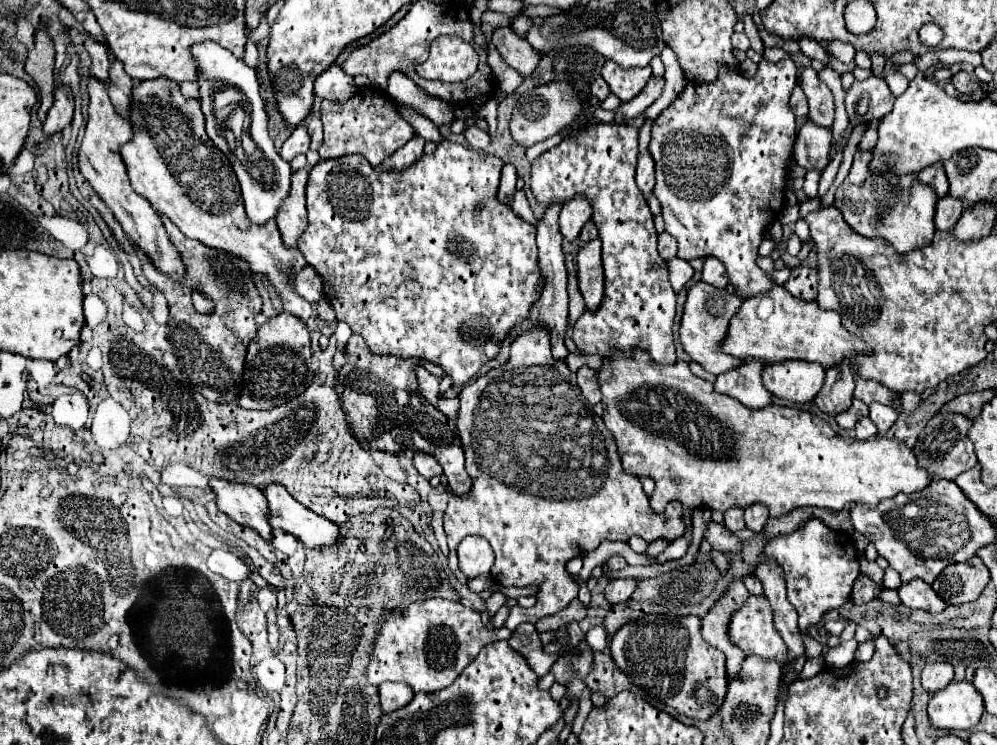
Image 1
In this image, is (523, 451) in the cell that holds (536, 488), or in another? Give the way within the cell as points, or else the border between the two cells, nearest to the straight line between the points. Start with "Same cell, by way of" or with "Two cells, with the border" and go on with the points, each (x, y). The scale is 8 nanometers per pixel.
Same cell, by way of (524, 474)

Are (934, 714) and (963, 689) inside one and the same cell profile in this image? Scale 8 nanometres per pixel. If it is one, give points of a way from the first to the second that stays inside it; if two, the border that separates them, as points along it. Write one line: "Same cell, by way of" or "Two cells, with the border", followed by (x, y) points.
Same cell, by way of (938, 715)

